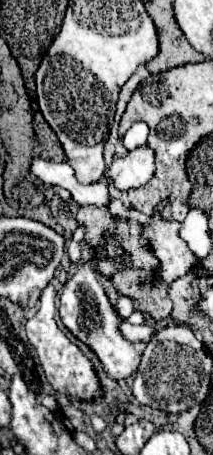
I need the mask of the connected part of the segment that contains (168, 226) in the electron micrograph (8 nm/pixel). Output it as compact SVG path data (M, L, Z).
M151 217L151 221L151 227L145 227L145 237L151 241L151 249L161 261L161 281L169 285L195 267L195 257L177 235L179 223L169 223L161 217Z

